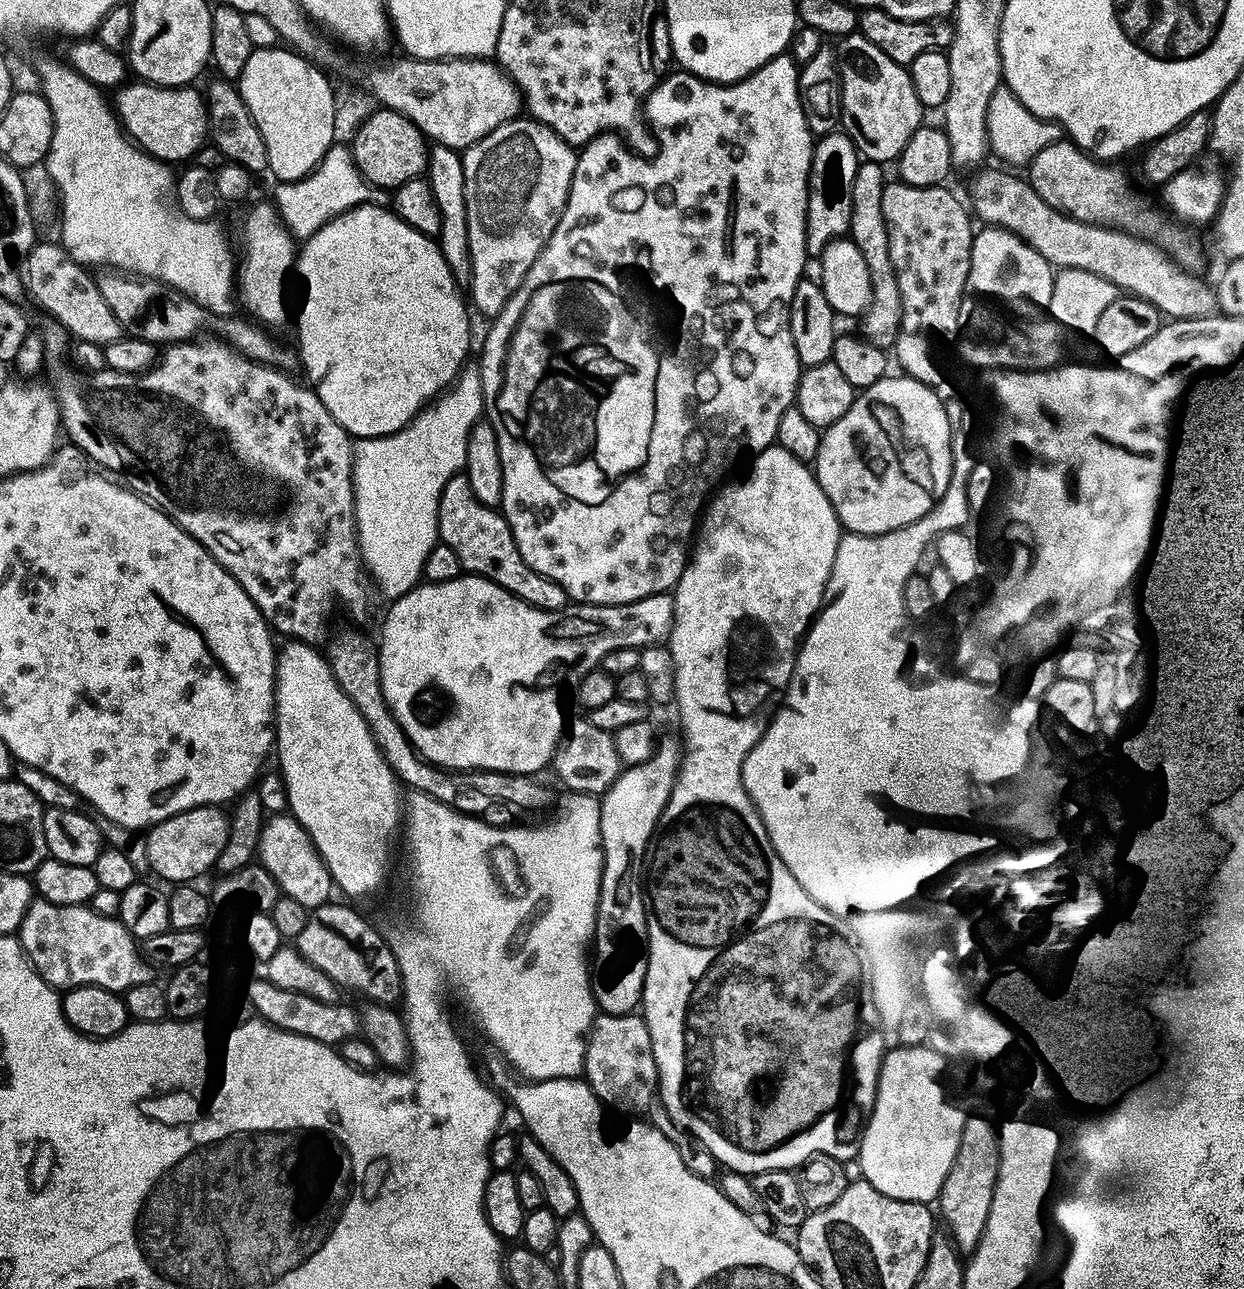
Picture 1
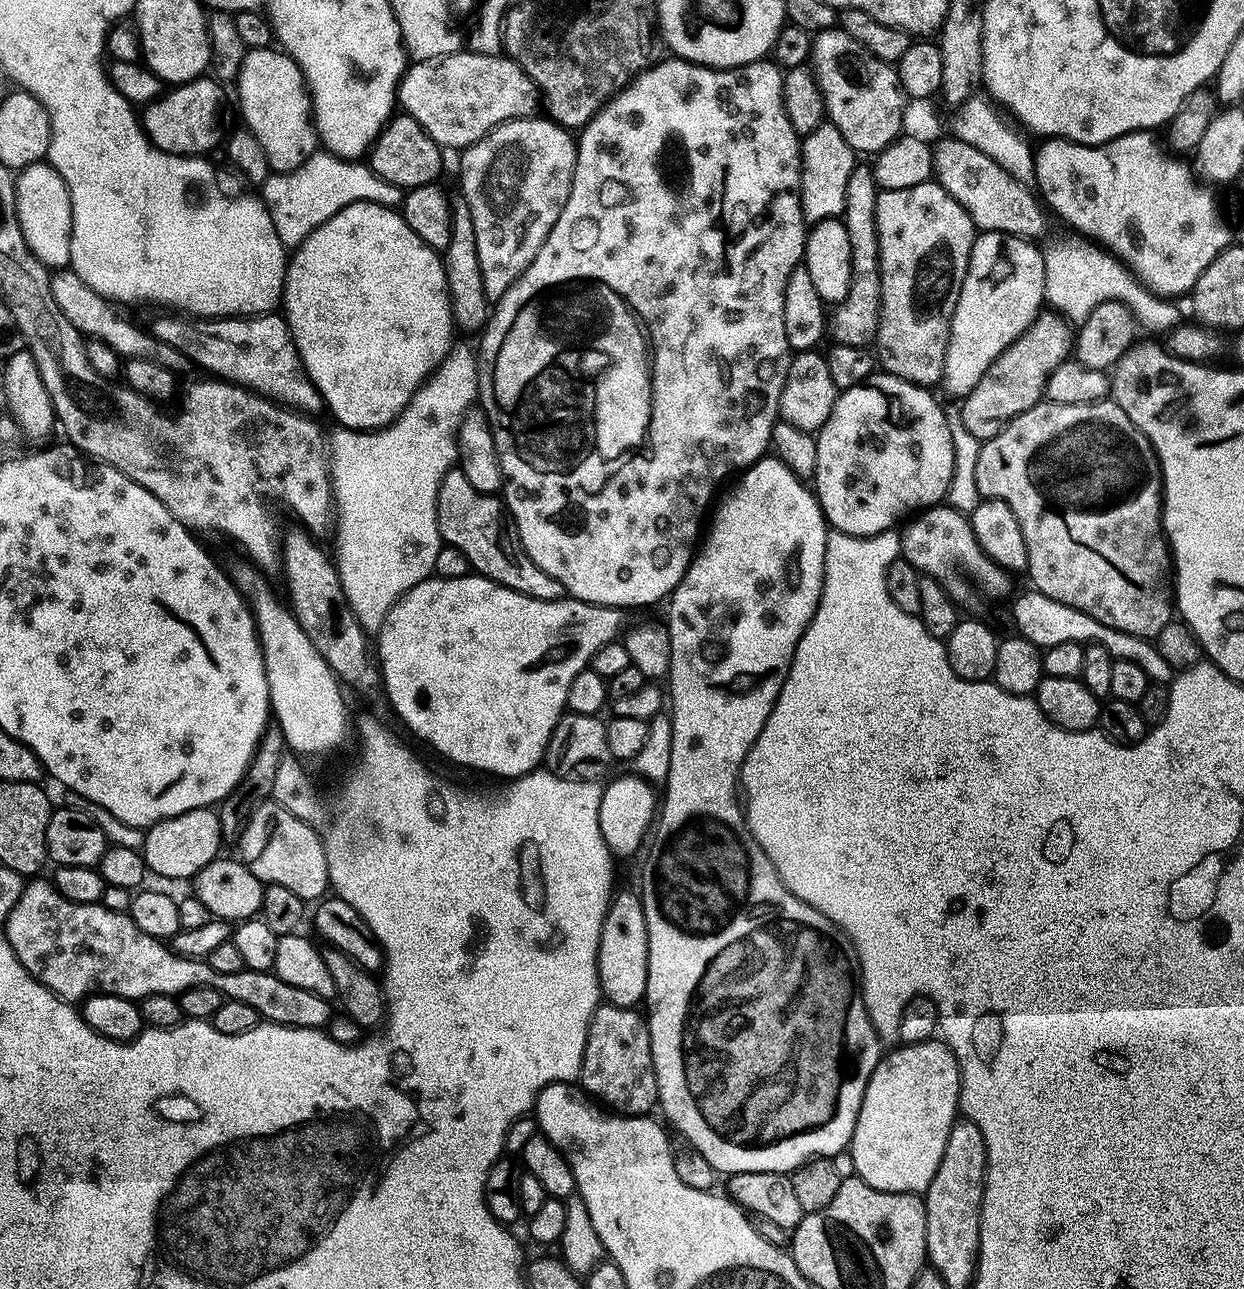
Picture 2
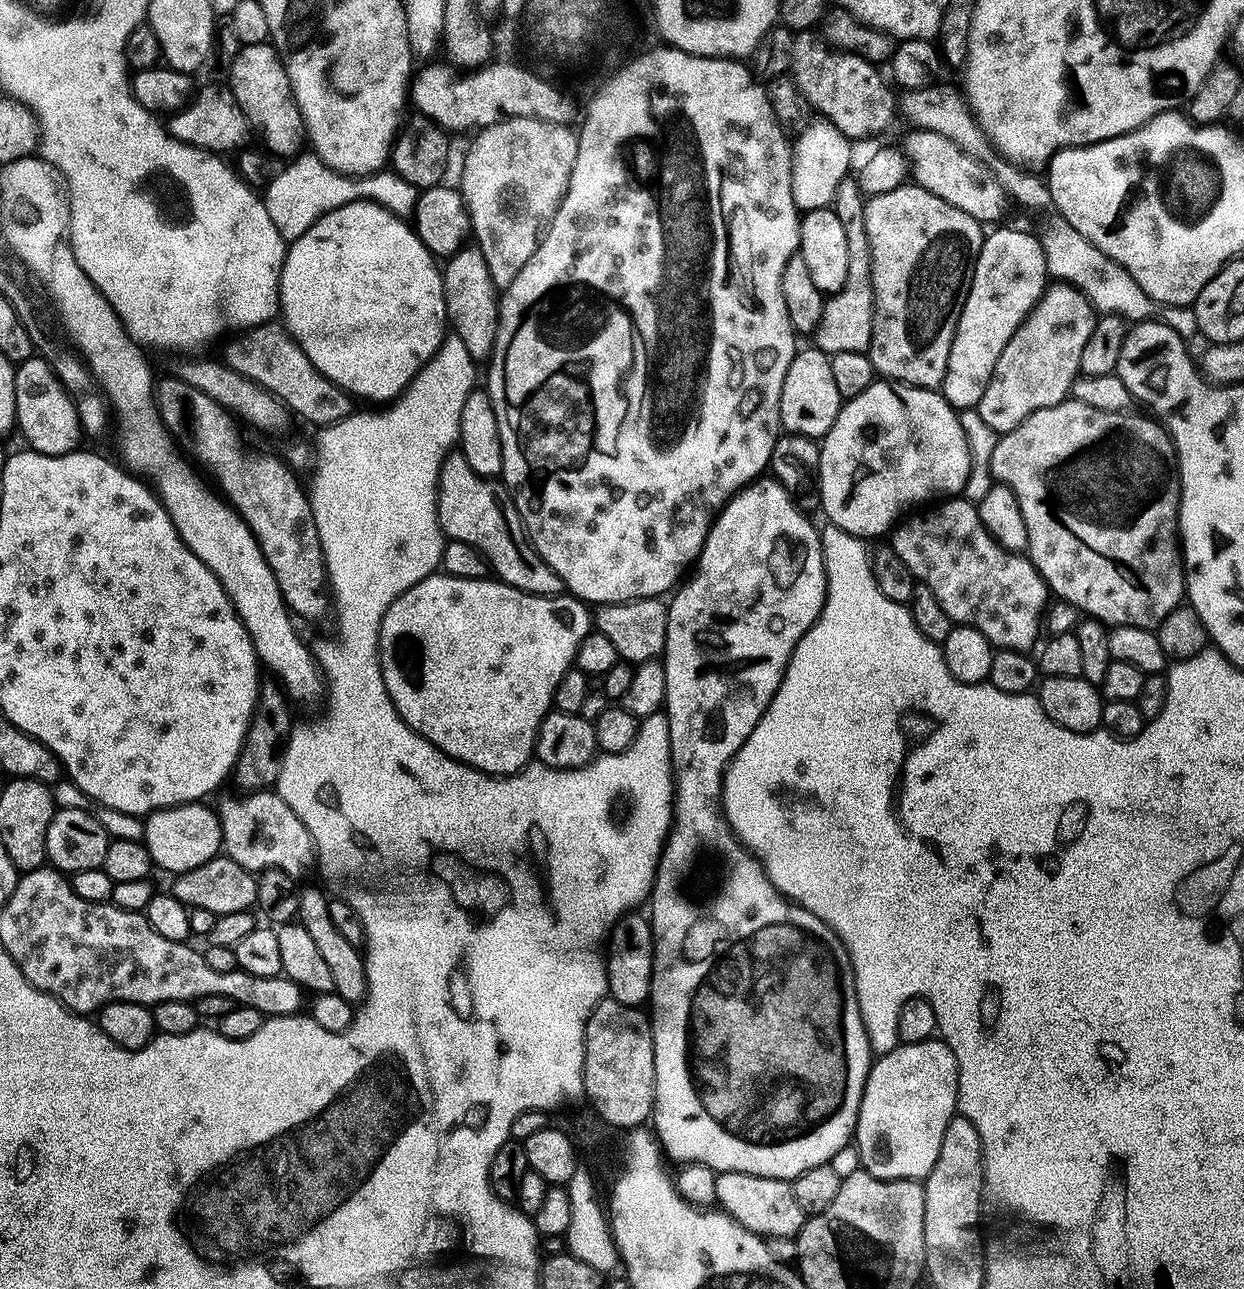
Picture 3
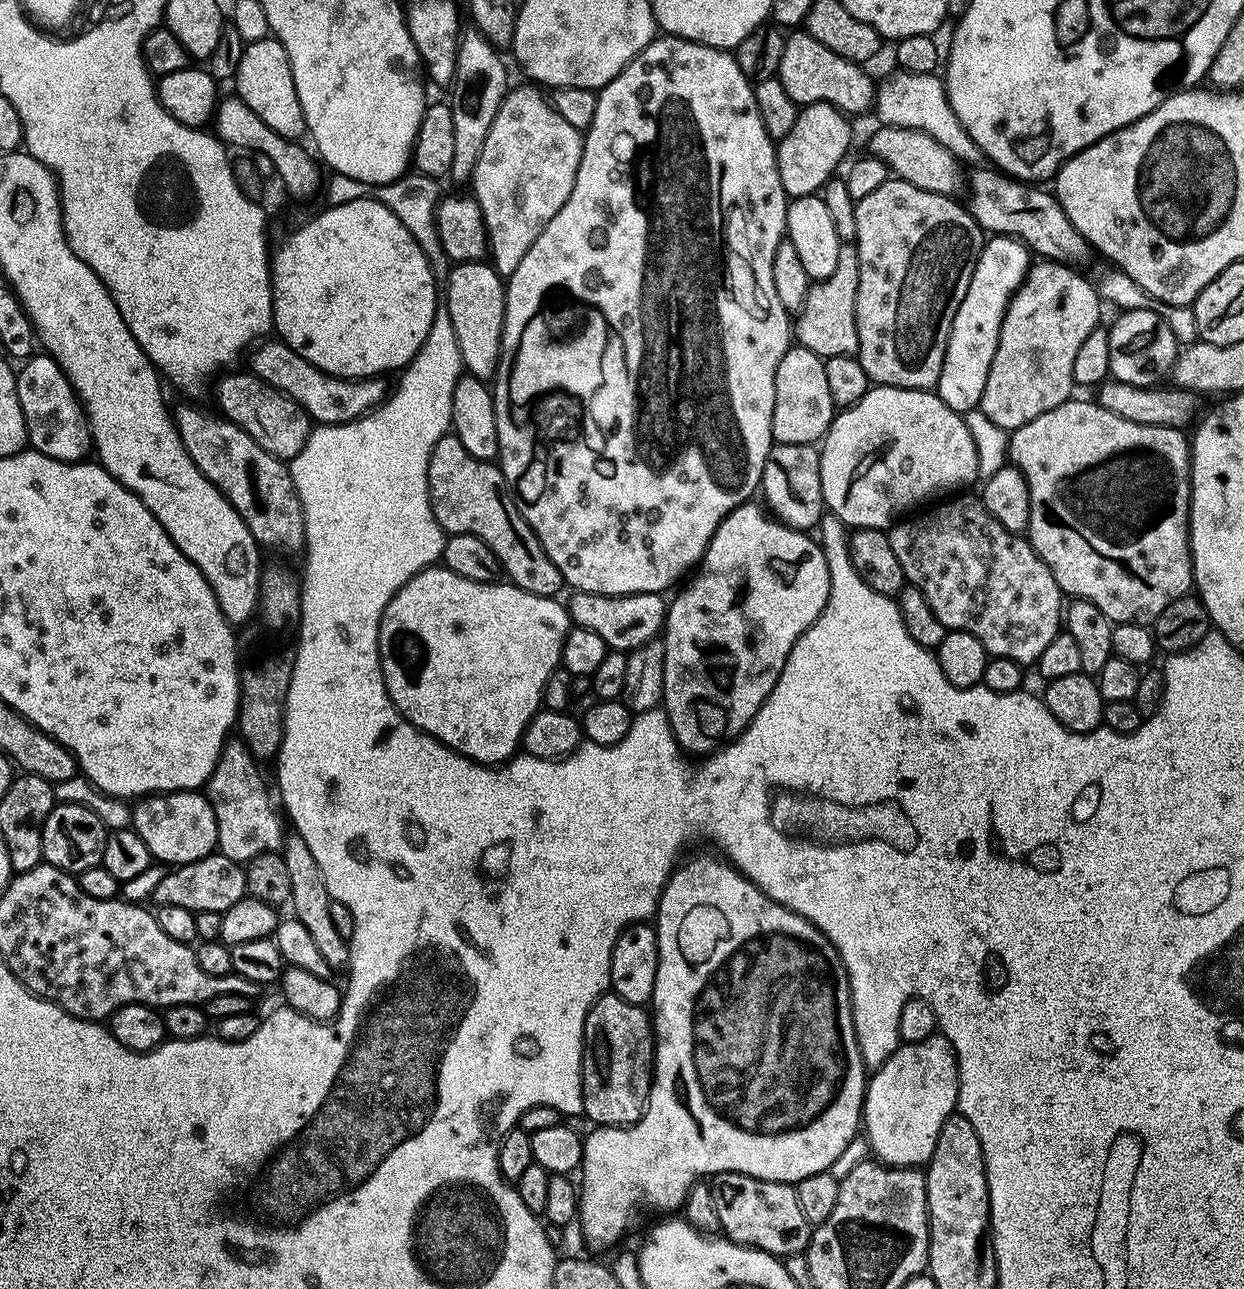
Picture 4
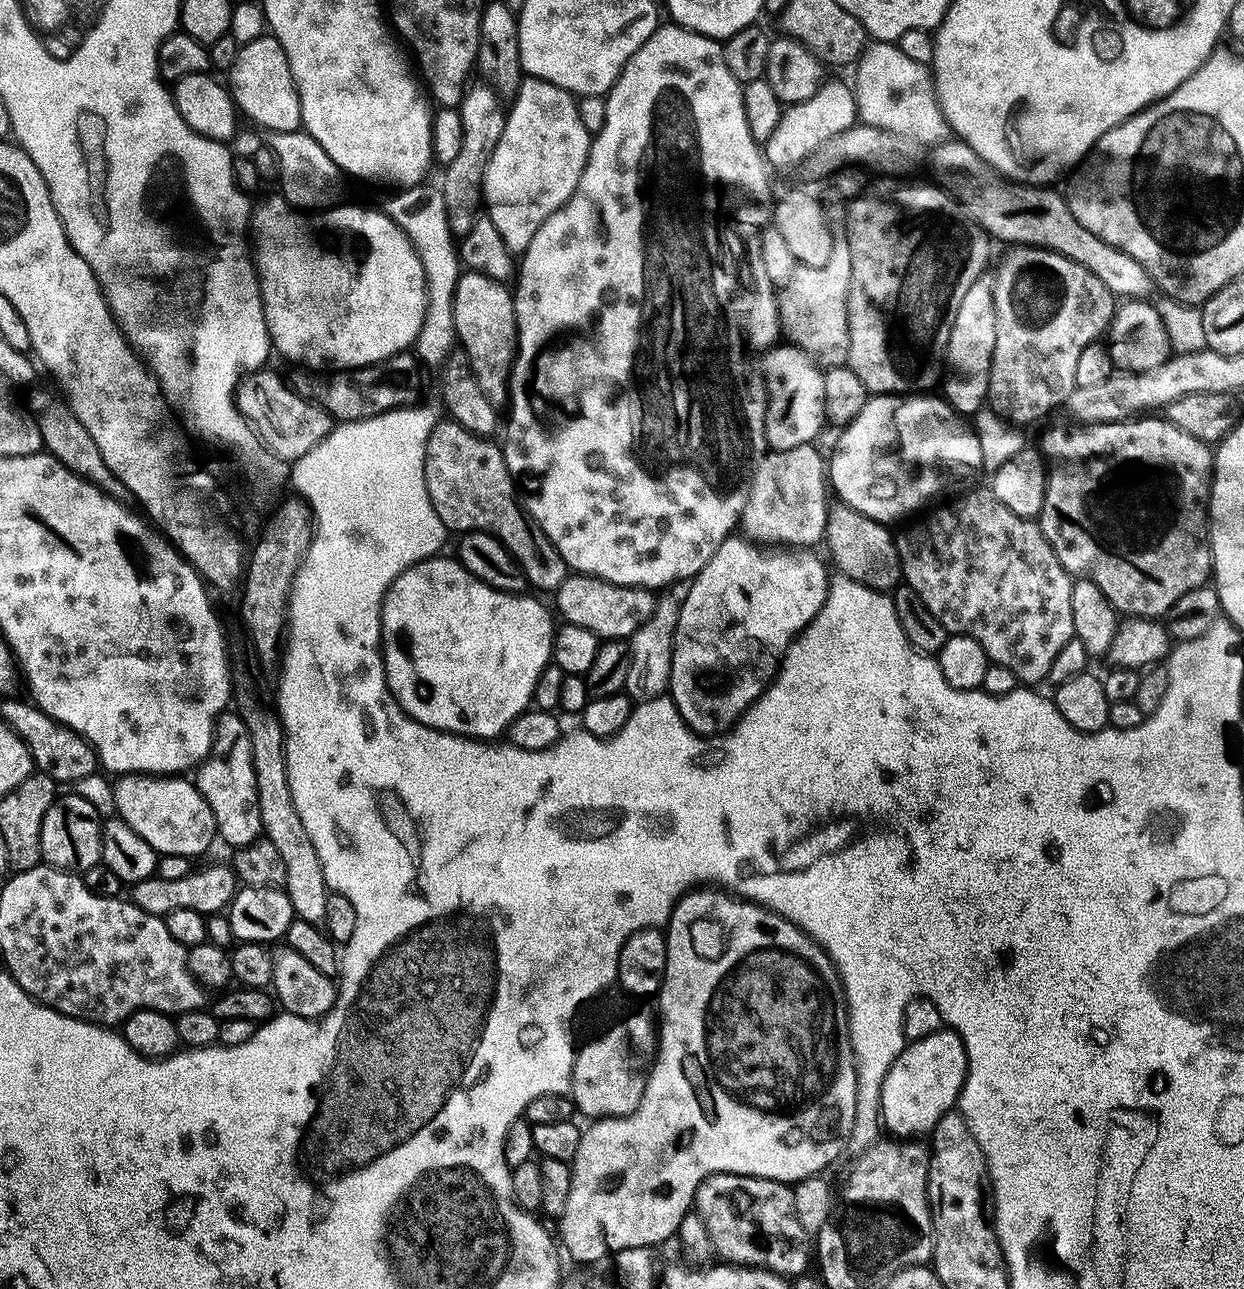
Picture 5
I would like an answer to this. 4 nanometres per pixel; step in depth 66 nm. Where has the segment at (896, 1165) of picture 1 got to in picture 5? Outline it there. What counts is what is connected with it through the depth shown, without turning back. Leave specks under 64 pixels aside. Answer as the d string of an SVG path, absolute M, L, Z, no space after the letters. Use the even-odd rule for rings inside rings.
M942 1030L930 1038L913 1040L905 1047L904 1052L894 1062L890 1074L885 1078L882 1086L882 1124L885 1129L893 1132L896 1138L924 1138L936 1131L938 1122L947 1112L957 1107L960 1095L965 1095L966 1085L969 1083L968 1051L957 1032Z

